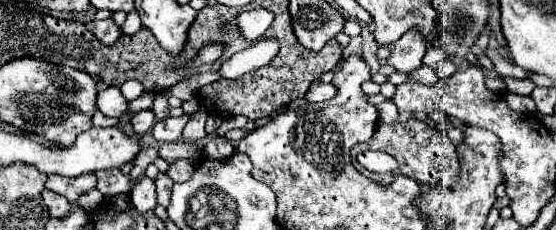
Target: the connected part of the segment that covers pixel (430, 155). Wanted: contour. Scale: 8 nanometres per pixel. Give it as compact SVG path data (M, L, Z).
M408 119L406 123L392 123L392 125L386 125L386 123L378 123L376 127L376 133L372 135L370 141L366 143L358 143L352 147L352 161L356 165L356 169L361 173L364 173L368 178L382 183L382 185L388 185L394 181L394 177L398 173L375 173L368 172L357 161L357 156L360 151L364 149L378 149L378 151L386 151L388 155L392 155L396 161L398 161L398 173L400 175L406 175L406 177L412 177L414 181L422 183L422 185L438 185L440 181L454 181L458 175L460 175L460 161L458 161L458 153L454 149L454 145L450 143L448 135L442 133L442 131L436 131L436 127L424 123L424 121L418 121L418 119Z

